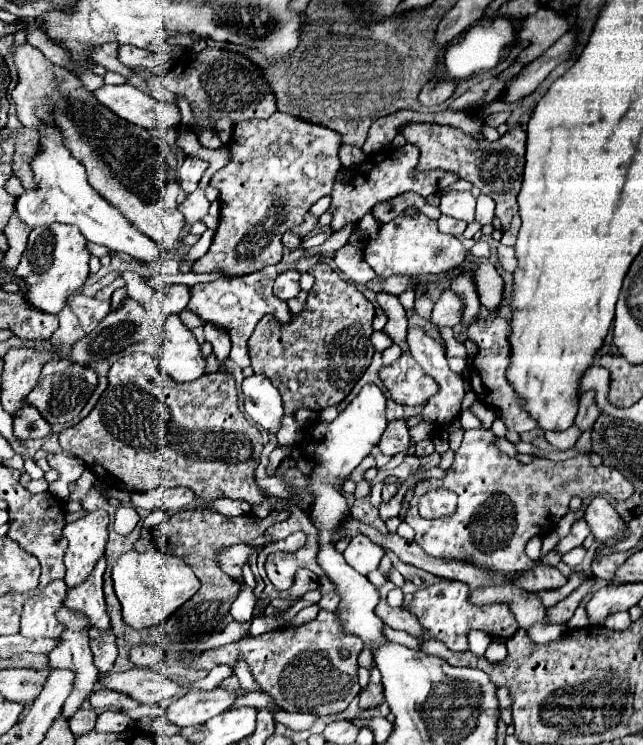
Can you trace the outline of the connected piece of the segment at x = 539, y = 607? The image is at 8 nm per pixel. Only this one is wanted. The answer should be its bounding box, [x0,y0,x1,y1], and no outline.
[470,583,547,629]

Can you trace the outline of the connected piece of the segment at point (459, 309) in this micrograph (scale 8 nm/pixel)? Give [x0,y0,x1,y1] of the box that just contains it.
[430,289,464,327]

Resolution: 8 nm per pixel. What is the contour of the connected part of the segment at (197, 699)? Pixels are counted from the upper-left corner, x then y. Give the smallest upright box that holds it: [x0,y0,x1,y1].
[166,687,238,727]

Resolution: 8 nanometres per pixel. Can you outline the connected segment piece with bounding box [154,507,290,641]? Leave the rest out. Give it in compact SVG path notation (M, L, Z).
M198 507L198 509L186 509L174 513L166 523L154 529L154 545L162 553L172 553L180 557L186 565L192 567L196 577L200 579L202 587L196 591L196 595L186 601L164 625L184 625L184 633L168 633L166 641L192 641L208 635L224 615L228 615L232 601L238 597L240 585L228 577L216 563L216 551L220 547L228 547L239 543L252 541L254 537L260 537L272 523L288 519L288 509L272 511L268 517L258 519L256 515L240 515L240 517L226 517L214 511L212 507Z

